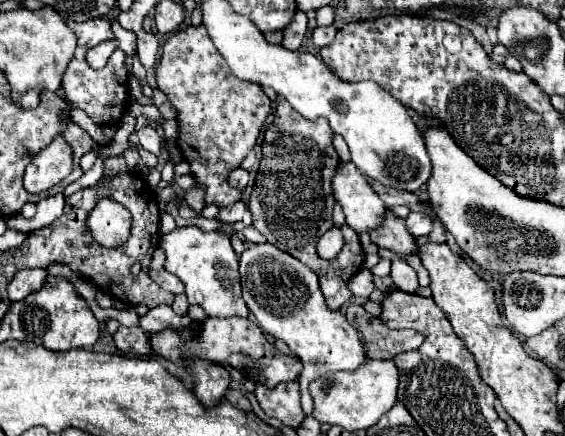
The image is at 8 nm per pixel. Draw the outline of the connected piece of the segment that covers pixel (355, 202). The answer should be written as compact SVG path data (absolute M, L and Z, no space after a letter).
M340 162L332 178L332 192L350 228L356 232L370 232L380 226L386 206L352 162Z

